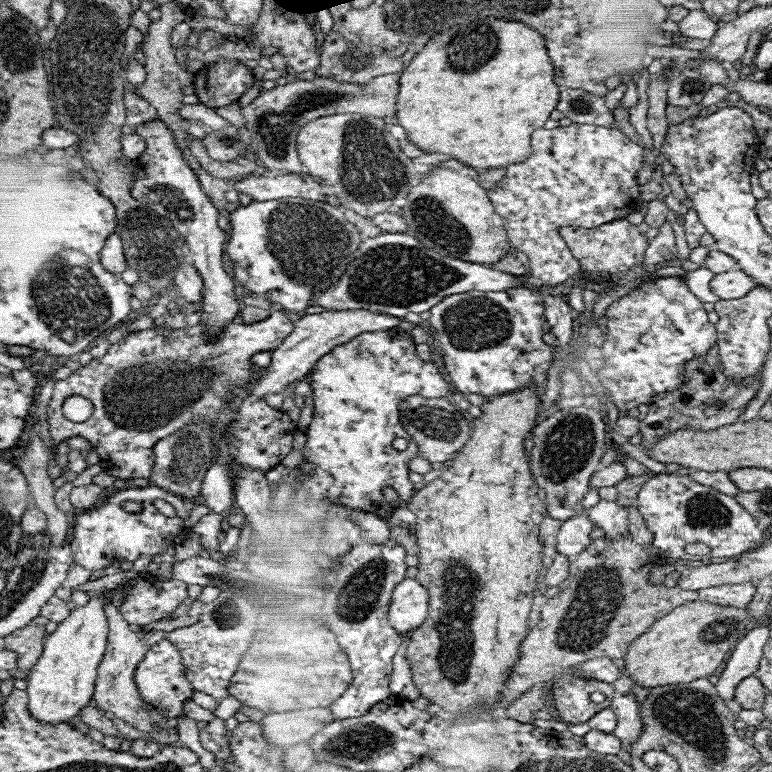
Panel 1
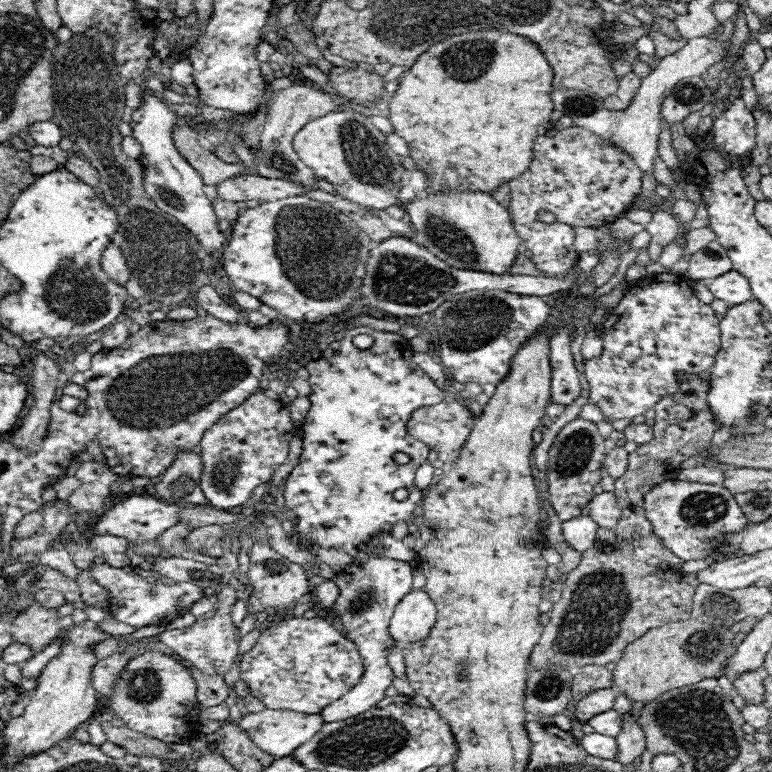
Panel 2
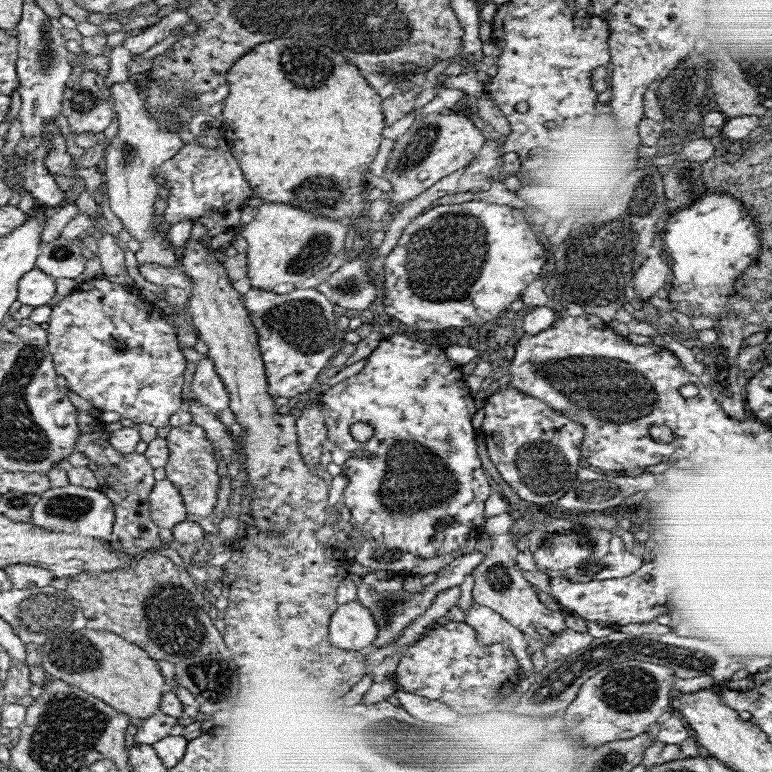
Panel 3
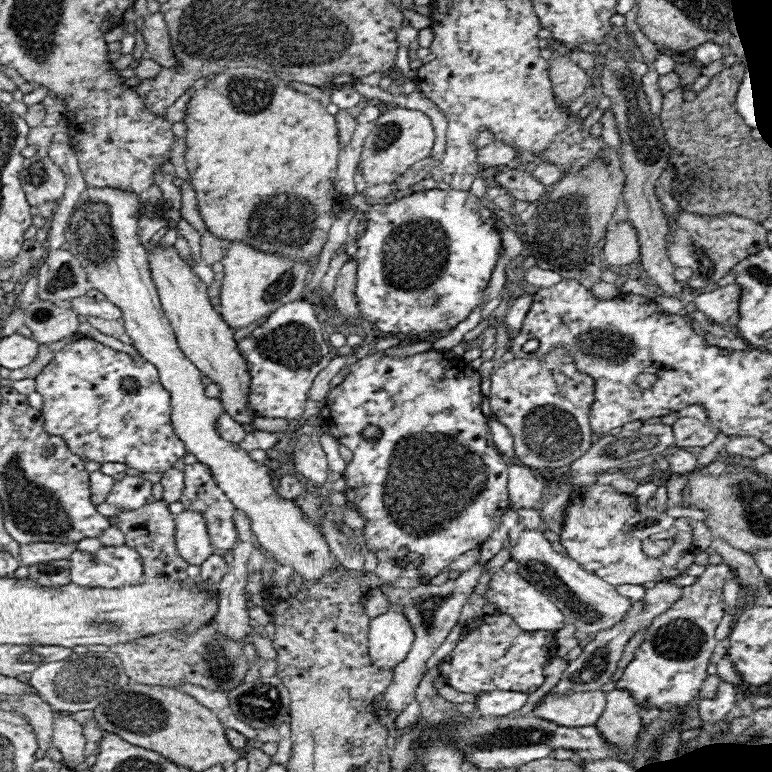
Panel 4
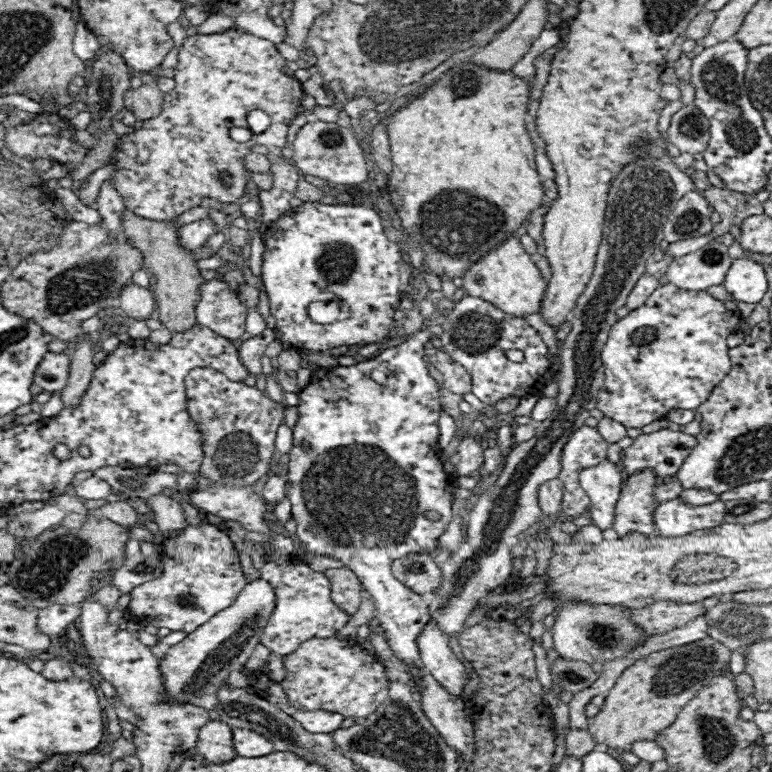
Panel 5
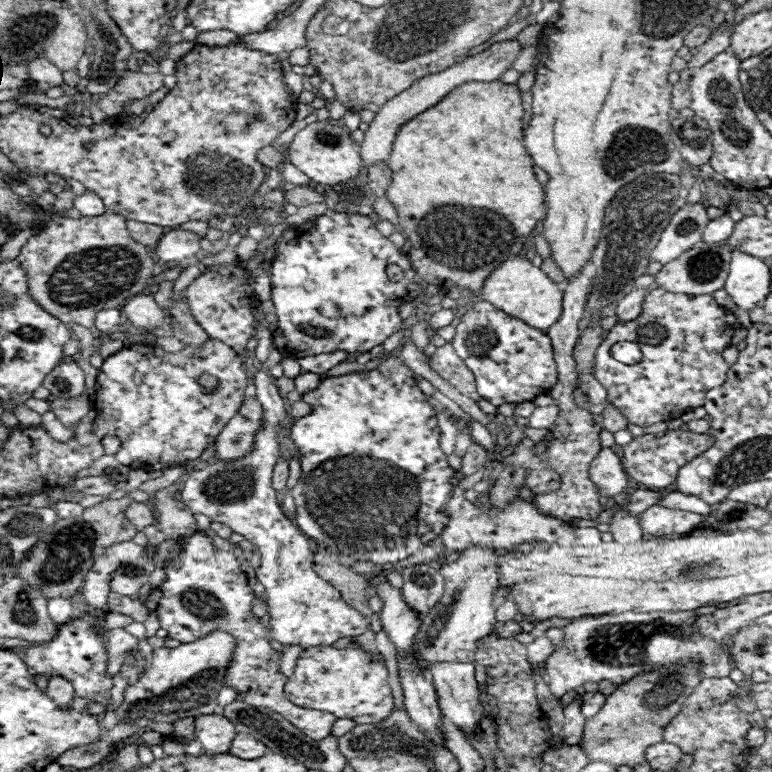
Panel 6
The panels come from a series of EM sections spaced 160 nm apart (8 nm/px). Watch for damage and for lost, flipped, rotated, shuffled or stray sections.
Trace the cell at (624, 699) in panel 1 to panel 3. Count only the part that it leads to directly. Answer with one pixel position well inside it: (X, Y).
(144, 759)

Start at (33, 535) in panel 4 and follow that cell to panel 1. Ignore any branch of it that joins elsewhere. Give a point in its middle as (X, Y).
(742, 335)

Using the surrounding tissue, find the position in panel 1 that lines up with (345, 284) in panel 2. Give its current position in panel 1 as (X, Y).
(345, 284)

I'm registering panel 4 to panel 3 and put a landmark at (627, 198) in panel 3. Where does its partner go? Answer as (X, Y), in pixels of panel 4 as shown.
(588, 157)

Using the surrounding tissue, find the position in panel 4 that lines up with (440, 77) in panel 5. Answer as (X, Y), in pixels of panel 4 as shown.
(275, 92)

